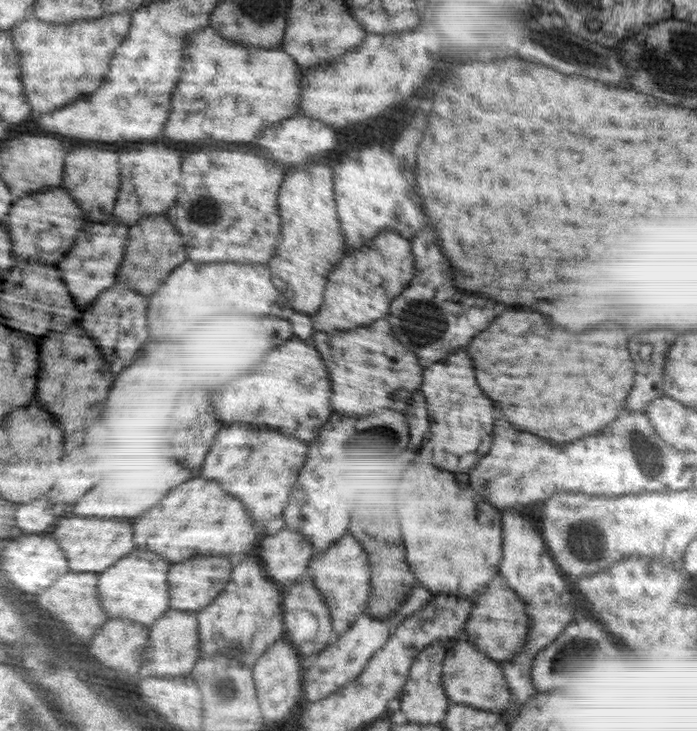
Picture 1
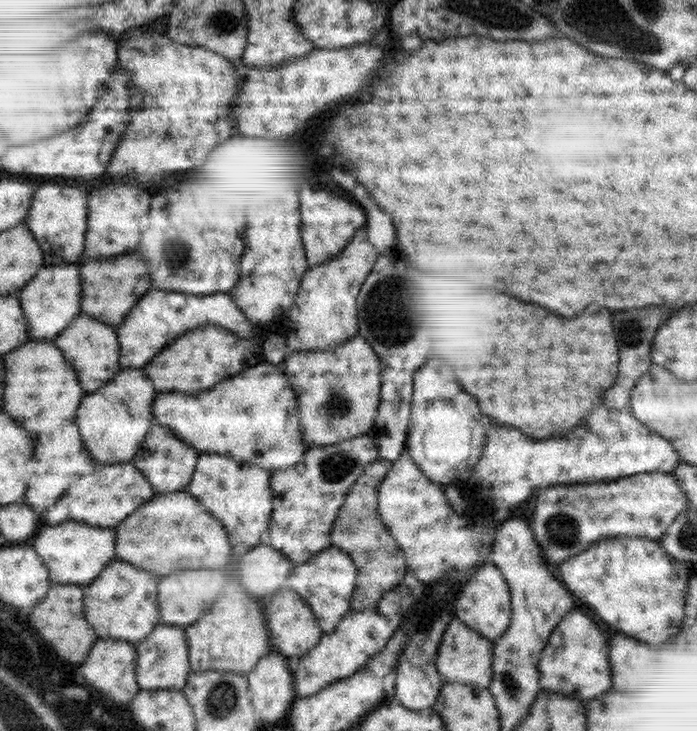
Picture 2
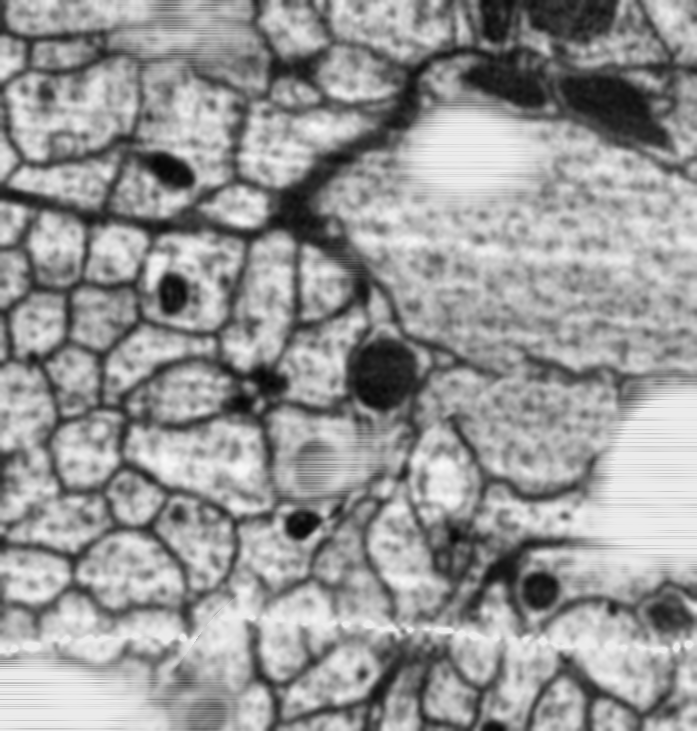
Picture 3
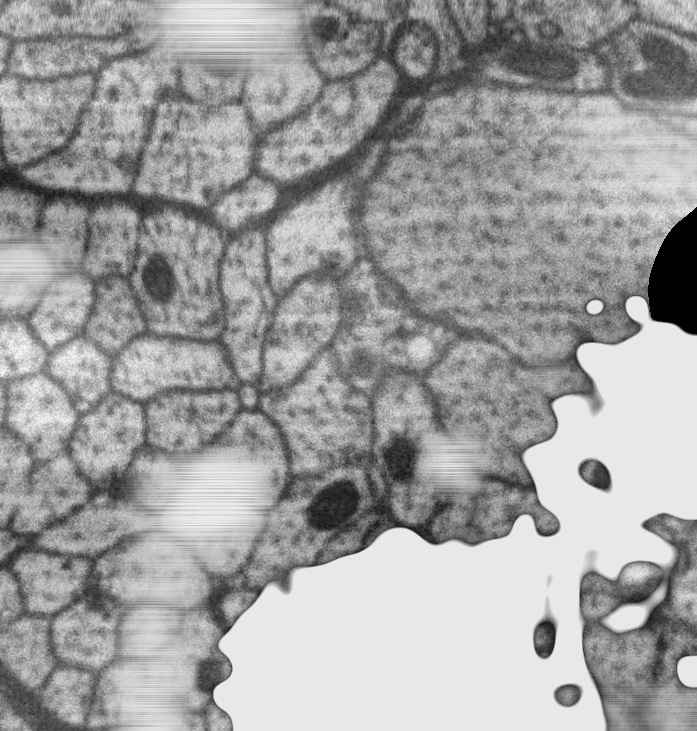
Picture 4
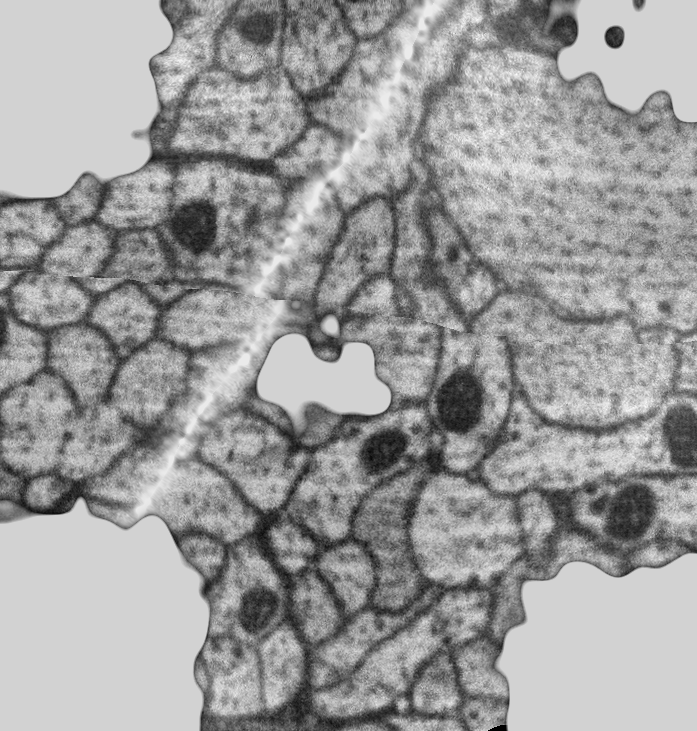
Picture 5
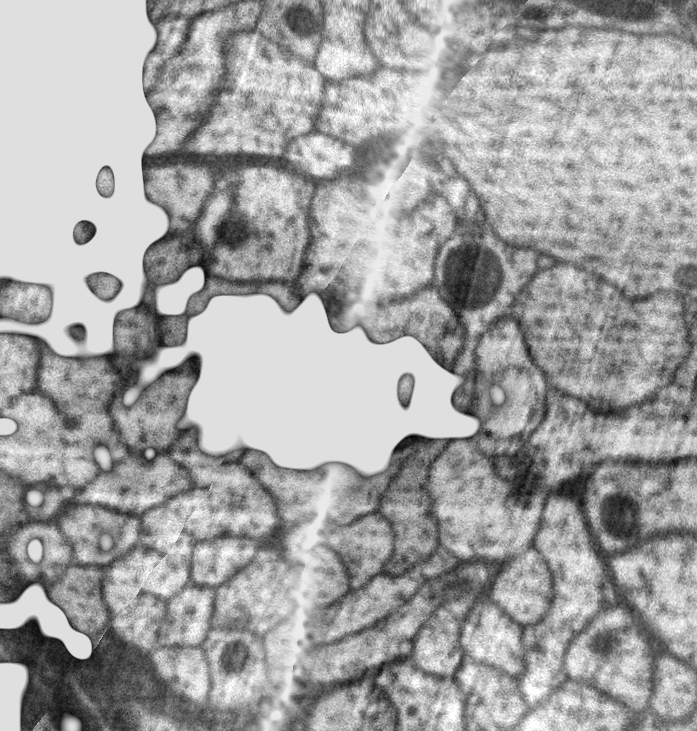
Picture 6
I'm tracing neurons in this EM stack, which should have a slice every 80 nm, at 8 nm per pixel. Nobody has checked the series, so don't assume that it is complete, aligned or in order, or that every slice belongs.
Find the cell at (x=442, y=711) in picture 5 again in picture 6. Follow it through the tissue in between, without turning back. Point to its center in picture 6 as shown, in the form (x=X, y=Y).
(x=436, y=651)

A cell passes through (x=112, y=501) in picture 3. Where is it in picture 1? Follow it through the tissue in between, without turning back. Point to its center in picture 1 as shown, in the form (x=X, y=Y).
(x=190, y=431)

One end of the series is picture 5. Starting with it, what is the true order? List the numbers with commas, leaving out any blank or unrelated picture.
5, 4, 1, 6, 2, 3

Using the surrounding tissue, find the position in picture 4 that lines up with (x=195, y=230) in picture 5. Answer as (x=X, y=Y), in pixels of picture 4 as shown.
(x=160, y=279)

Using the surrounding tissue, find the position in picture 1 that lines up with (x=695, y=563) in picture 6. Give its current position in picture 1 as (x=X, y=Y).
(x=656, y=580)

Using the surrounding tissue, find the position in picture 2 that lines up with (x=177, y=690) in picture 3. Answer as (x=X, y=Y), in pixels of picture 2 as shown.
(x=191, y=678)

